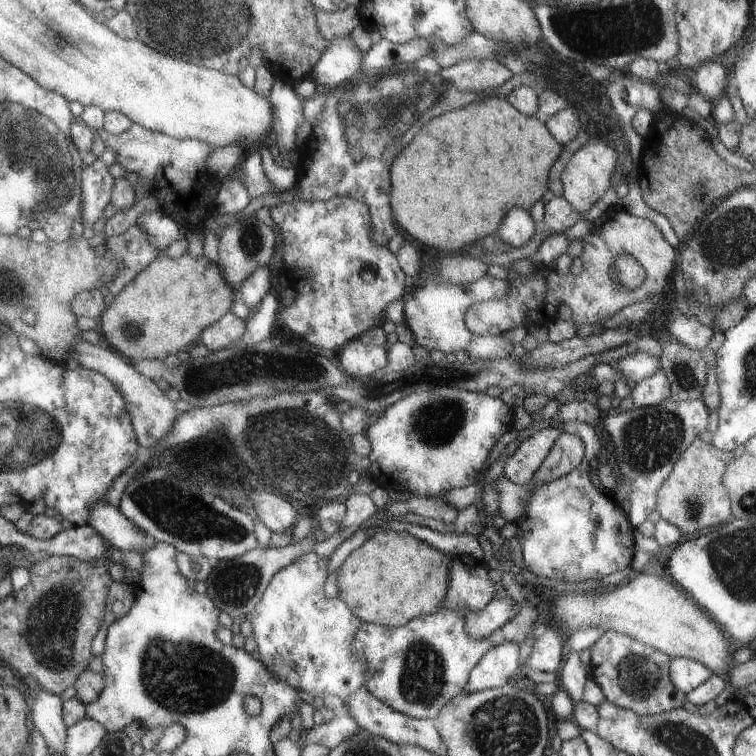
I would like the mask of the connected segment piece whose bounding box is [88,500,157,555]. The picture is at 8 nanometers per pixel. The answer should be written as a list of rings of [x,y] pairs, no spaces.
[[[105,500],[93,506],[89,512],[88,525],[112,547],[121,551],[139,550],[145,555],[157,546],[157,540],[153,536],[137,528],[118,508]]]

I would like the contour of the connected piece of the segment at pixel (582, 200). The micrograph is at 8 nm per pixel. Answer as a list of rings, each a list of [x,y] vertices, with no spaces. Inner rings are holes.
[[[594,134],[580,148],[568,153],[565,166],[560,172],[560,197],[578,213],[585,212],[597,202],[611,186],[611,172],[615,162],[616,152],[605,142],[601,142]]]

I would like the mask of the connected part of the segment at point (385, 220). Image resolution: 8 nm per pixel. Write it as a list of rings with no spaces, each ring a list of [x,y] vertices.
[[[412,63],[404,67],[380,70],[378,74],[370,70],[358,80],[350,80],[332,90],[327,106],[319,118],[319,124],[313,127],[311,136],[305,146],[300,149],[301,169],[294,184],[297,199],[326,201],[333,197],[352,196],[365,203],[371,213],[371,239],[377,246],[385,246],[391,236],[395,235],[392,210],[389,206],[389,166],[393,156],[417,134],[417,130],[431,120],[433,116],[461,108],[471,100],[481,99],[480,92],[461,92],[453,86],[441,82],[435,73],[412,71]]]

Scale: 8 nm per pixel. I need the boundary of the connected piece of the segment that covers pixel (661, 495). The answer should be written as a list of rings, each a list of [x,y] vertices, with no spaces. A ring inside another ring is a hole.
[[[697,437],[678,455],[667,478],[656,492],[654,510],[660,518],[675,525],[684,537],[712,530],[729,518],[729,497],[721,479],[727,465],[734,459],[733,451],[722,451]]]

